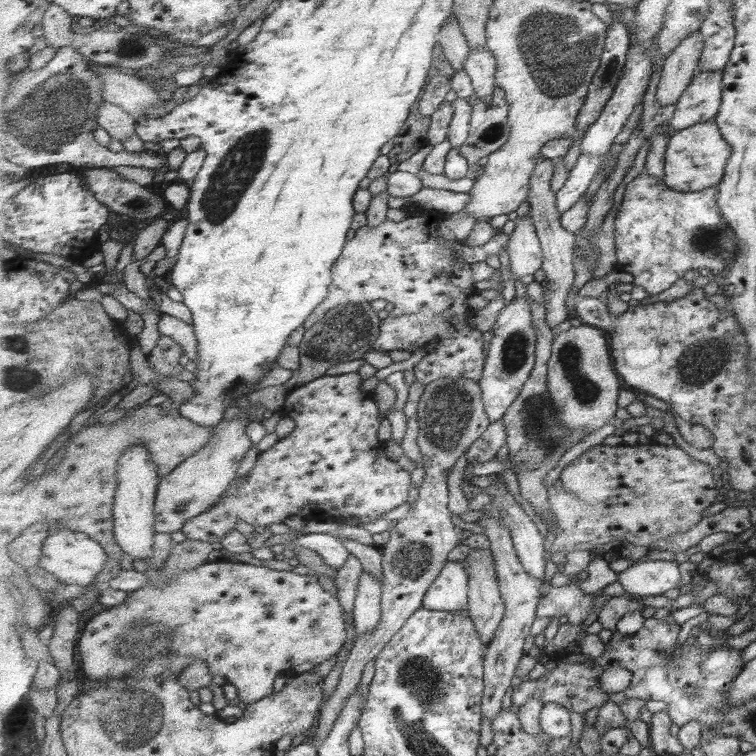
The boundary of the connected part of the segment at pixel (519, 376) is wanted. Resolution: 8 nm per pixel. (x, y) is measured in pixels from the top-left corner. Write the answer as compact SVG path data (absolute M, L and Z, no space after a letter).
M529 296L514 298L506 305L492 331L494 337L489 341L486 367L479 384L482 385L487 414L494 422L501 420L518 398L536 365L538 332L534 326L534 312Z

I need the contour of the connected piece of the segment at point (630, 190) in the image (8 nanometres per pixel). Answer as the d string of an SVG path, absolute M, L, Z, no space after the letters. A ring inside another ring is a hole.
M644 170L626 184L620 213L616 214L616 247L618 267L634 277L634 284L642 286L648 295L661 294L683 278L689 270L709 269L718 275L727 272L739 251L735 229L723 218L718 205L718 188L709 187L699 192L679 192L662 183Z

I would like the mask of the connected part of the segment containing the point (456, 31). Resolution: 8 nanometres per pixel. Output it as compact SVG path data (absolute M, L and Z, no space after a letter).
M453 15L443 26L438 35L438 44L442 47L444 56L451 62L456 72L465 70L465 60L471 54L472 48L463 34L458 19Z

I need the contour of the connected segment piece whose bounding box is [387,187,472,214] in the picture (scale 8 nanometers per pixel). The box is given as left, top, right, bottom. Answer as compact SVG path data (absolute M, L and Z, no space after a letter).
M423 187L409 198L399 198L389 195L389 208L399 209L407 203L416 203L417 206L430 211L439 211L444 214L461 212L470 203L471 193L453 192L451 190Z

